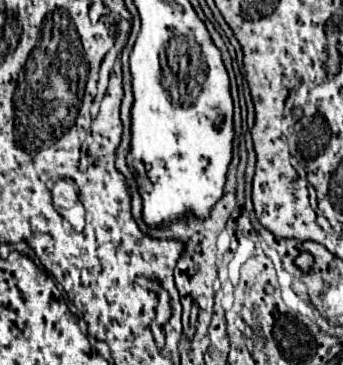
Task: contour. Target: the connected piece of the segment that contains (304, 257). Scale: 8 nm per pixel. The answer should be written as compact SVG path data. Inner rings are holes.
M299 252L299 256L293 260L293 264L301 270L301 272L311 272L311 268L313 268L313 256L309 254L309 252Z

